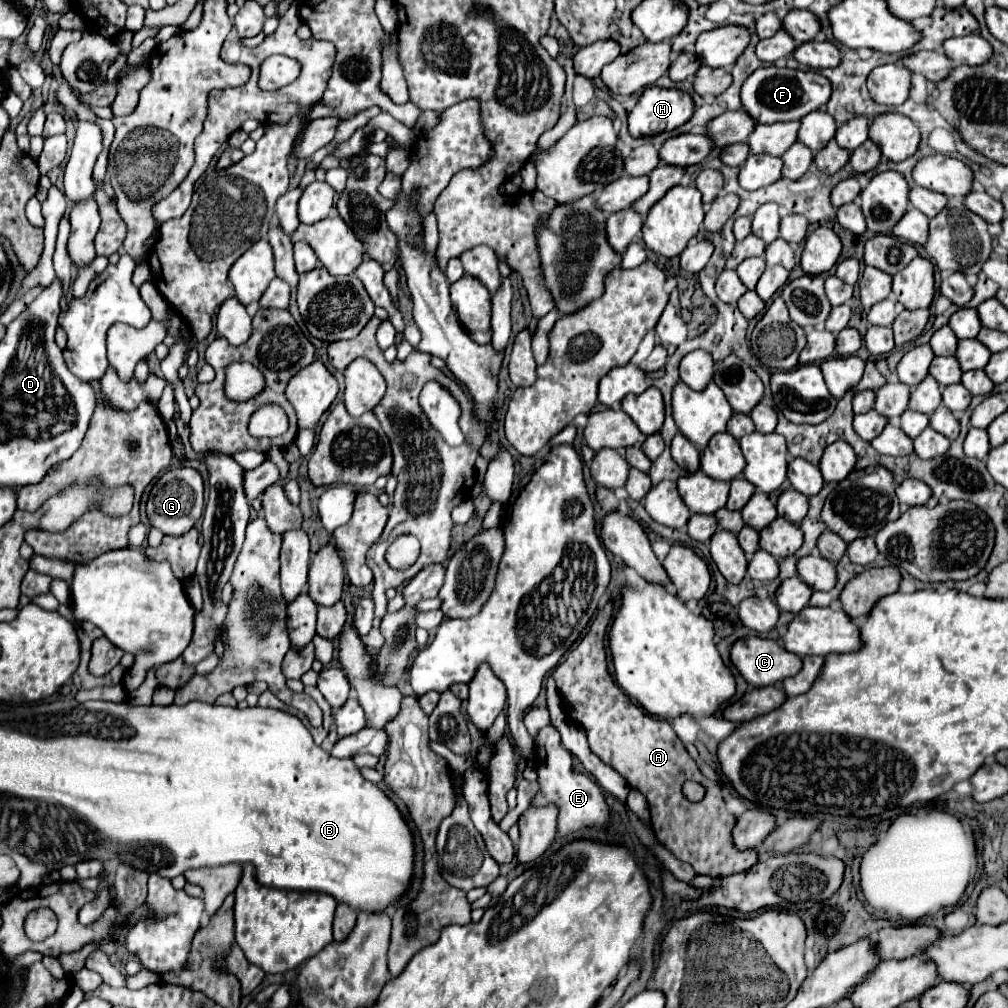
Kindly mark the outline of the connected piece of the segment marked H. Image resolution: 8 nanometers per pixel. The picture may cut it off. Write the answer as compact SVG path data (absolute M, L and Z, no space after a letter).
M647 87L629 113L629 133L633 137L651 137L673 131L693 117L693 107L691 95L681 89Z

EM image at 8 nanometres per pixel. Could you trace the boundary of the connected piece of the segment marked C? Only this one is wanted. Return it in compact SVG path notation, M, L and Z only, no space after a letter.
M745 637L731 647L731 661L755 687L767 687L781 683L789 675L801 671L801 657L789 653L773 639Z

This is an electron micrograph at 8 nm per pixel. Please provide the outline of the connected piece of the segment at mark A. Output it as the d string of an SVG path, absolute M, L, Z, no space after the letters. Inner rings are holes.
M609 601L605 605L605 609L595 615L595 619L591 621L585 637L577 643L577 647L565 657L563 663L559 663L553 669L553 677L557 681L557 691L561 695L567 717L573 723L577 723L577 725L581 725L585 729L587 739L589 739L589 749L605 765L613 767L633 789L637 789L639 793L645 795L645 799L649 803L649 813L651 813L651 827L653 827L659 843L665 845L677 859L689 863L695 869L697 875L725 877L725 875L733 875L733 873L739 873L739 871L747 871L749 867L753 867L757 863L757 849L741 851L741 849L735 847L731 831L733 831L737 819L725 807L721 785L717 781L707 779L701 773L697 763L687 753L683 741L671 729L669 721L647 715L641 707L637 707L637 703L629 695L625 695L625 691L621 691L621 687L617 687L613 677L609 675L605 637L607 637L607 629L611 625L611 619L613 619L613 603ZM687 779L693 779L693 781L701 783L707 789L707 795L705 795L705 799L701 803L691 803L691 801L687 801L683 797L681 785Z

